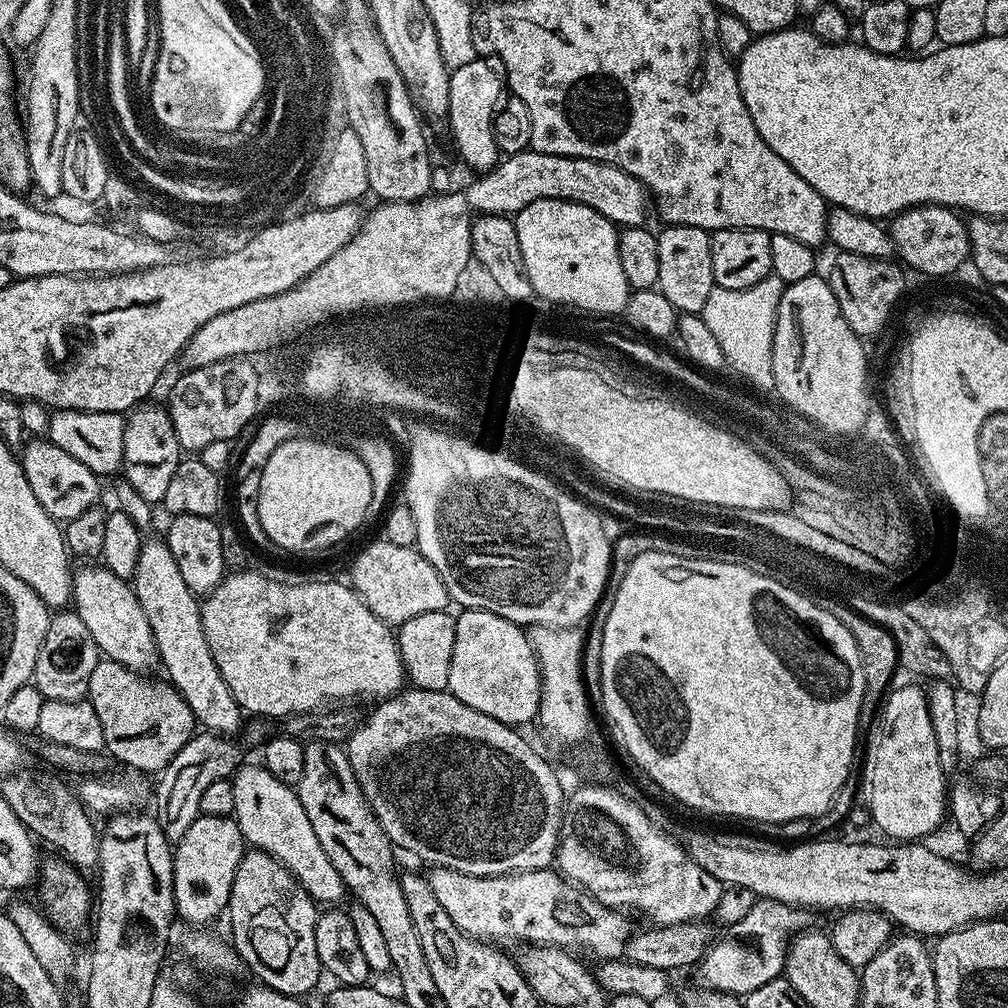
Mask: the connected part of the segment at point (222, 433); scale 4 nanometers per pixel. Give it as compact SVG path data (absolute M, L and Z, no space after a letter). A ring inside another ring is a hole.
M248 358L219 360L205 368L180 374L167 393L166 407L174 422L181 449L199 454L210 442L235 441L235 436L258 414L258 382L261 373Z

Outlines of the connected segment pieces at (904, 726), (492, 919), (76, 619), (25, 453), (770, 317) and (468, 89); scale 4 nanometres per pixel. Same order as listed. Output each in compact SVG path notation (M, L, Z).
M916 684L895 688L885 695L878 709L880 717L868 732L862 792L873 822L888 835L885 837L920 842L946 820L946 777L939 766L925 689Z
M435 866L427 869L426 875L430 882L430 890L434 890L434 898L438 898L438 903L442 905L442 910L446 910L446 914L450 914L450 918L454 922L454 926L458 926L468 936L475 936L477 940L485 942L500 942L496 940L520 940L524 944L546 944L554 948L562 948L565 950L577 950L576 948L589 948L592 952L597 952L600 958L620 958L624 954L624 942L630 935L630 927L628 928L628 920L623 911L607 908L604 904L598 903L593 896L576 887L575 884L564 879L559 871L553 870L551 867L535 868L533 872L511 872L505 876L471 876L470 874L462 874L458 870L450 870L449 868L438 868Z
M75 610L57 611L49 619L31 683L35 684L45 700L83 700L88 695L90 674L94 674L94 666L98 666L101 658L100 645L94 642L94 634L86 630L86 622L82 617Z
M47 438L29 439L21 449L23 472L40 504L59 522L70 521L97 503L100 492L99 477Z
M771 274L746 290L726 290L714 286L702 313L706 326L710 326L710 334L714 334L714 338L718 338L718 346L722 346L725 365L729 369L732 367L745 380L745 385L760 394L771 393L776 386L772 347L776 311L785 287L777 276Z
M478 58L474 62L466 62L466 66L451 69L448 77L450 102L446 125L448 124L452 130L452 138L461 158L476 171L476 174L491 172L502 159L502 154L494 142L494 130L491 126L502 100L500 91L505 91L506 84L501 73L497 69L496 72L484 58Z

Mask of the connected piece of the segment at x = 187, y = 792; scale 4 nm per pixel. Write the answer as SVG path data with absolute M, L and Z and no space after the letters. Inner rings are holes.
M207 730L193 735L191 740L174 754L174 758L164 767L164 771L159 773L160 780L154 784L154 800L156 796L156 809L154 815L160 822L162 834L169 842L177 842L190 829L194 820L202 815L202 793L219 780L227 780L235 773L238 764L232 759L236 752L232 749L233 741L229 737L219 735Z

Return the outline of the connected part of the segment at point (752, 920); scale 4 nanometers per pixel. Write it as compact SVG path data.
M757 899L750 914L742 922L727 925L724 937L709 947L698 965L700 980L705 989L728 992L731 996L749 996L758 986L781 979L787 962L788 945L797 933L805 931L813 922L813 913L777 900Z

